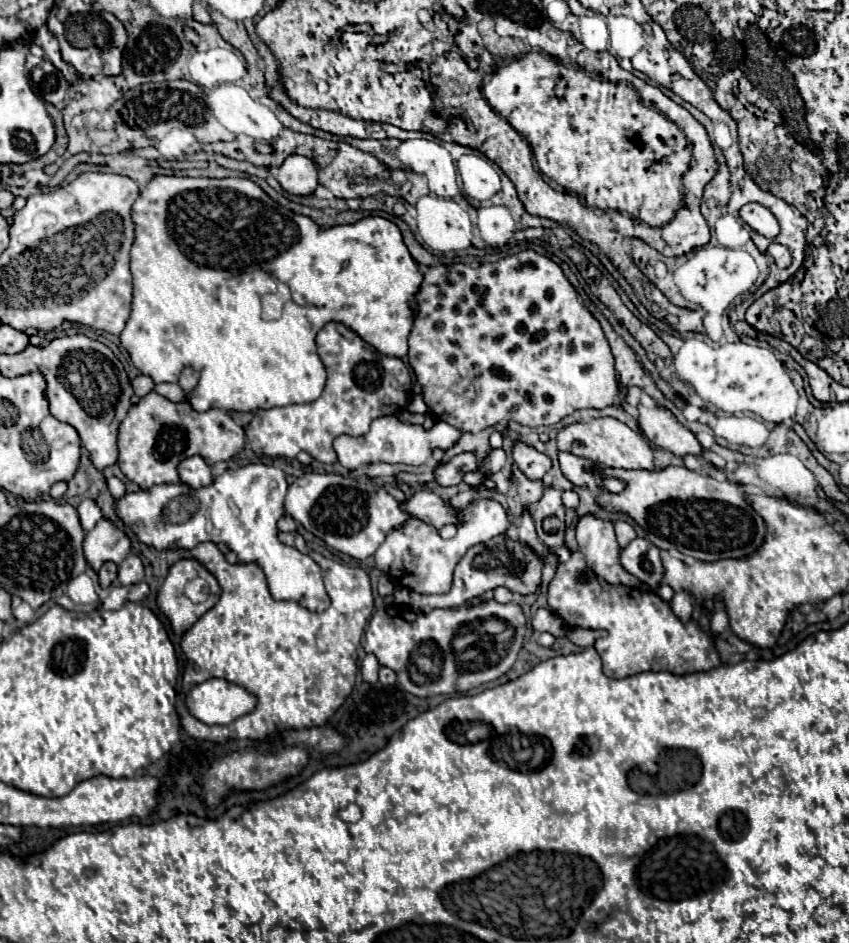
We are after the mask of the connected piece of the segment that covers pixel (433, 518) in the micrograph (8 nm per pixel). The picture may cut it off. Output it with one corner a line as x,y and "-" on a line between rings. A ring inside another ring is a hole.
427,490
413,492
407,500
401,502
401,508
409,516
413,516
417,520
423,520
425,524
431,524
435,528
457,522
457,516
455,516
457,510
447,508
445,502
439,496
435,496
433,492
427,492

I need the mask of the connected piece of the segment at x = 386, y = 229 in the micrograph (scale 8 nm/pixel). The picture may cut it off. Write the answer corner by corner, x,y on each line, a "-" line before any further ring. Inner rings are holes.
153,176
153,178
149,180
149,184
147,184
147,186
141,190
141,194
137,196
137,200
135,200
135,204
133,204
133,208
131,208
131,218
133,218
133,224
135,224
135,240
133,240
133,246
131,246
133,300
131,300
131,316
129,316
129,320
127,320
127,326
125,326
123,332
121,332
121,346
131,354
131,360
133,360
133,364
135,364
135,368
141,370
145,376
149,376
155,384
161,384
161,382
177,382
177,374
181,374
181,370
183,370
185,366
191,366
193,370
197,370
197,372
201,374
199,384
197,384
197,388
195,388
195,392
193,392
193,408
195,408
197,412
205,412
205,410
209,410
209,408
223,408
223,410
249,412
249,410
259,410
259,408
289,406
289,404
301,404
301,402
313,402
313,400
317,400
317,398
321,396
321,390
325,388
325,366
323,366
323,362
321,362
319,356
317,356
315,334
317,334
317,330
321,330
321,326
325,326
325,322
331,322
331,320
339,320
339,322
343,322
345,326
349,326
351,330
355,330
361,338
365,338
365,342
369,342
375,350
379,350
379,352
385,354
385,356
393,356
393,358
405,358
405,356
407,356
407,338
409,338
409,332
411,332
411,328
413,328
413,320
415,320
415,310
413,310
413,308
417,306
417,304
415,304
415,294
419,292
419,286
421,286
421,282
423,282
423,274
419,272
417,262
411,258
407,246
403,244
401,230
397,228
397,224
393,224
393,222
389,222
389,220
385,220
385,218
381,218
381,216
369,216
369,218
363,218
363,220
359,220
359,222
355,222
355,224
349,224
349,226
333,226
333,228
329,228
329,230
321,230
321,228
319,228
313,220
309,220
307,216
293,214
293,212
289,212
287,208
283,208
281,204
277,204
275,200
271,200
271,198
269,198
269,196
267,196
267,194
255,184
255,182
251,182
251,180
247,180
247,178
223,178
223,180
211,180
211,178
177,178
177,176
-
269,272
271,272
279,282
285,282
285,284
289,286
289,292
291,292
291,296
293,296
293,302
287,302
287,304
285,304
285,308
283,308
283,312
281,312
281,318
279,318
277,322
255,322
255,320
261,318
261,296
277,292
277,280
275,280
-
209,308
211,308
211,310
217,310
217,314
221,314
221,322
225,322
225,324
217,324
217,314
211,312

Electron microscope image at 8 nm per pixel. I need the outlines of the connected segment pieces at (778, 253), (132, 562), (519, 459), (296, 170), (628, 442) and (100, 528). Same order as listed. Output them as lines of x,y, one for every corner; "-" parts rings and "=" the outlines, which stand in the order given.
773,242
773,244
767,248
767,254
775,260
775,264
777,264
779,268
789,266
789,262
791,262
791,254
789,254
789,250
787,250
785,246
777,244
777,242
=
131,554
125,558
125,562
118,565
117,579
123,586
131,586
143,580
143,562
139,556
=
521,442
513,446
513,460
529,480
541,480
551,470
551,460
545,454
=
291,154
283,160
283,164
279,166
277,180
285,192
295,196
313,194
319,186
315,164
299,154
=
593,418
591,422
575,422
565,426
557,432
557,448
563,452
571,452
575,456
593,460
603,466
611,468
625,468
625,470
653,470
653,450
649,442
635,430
631,430
627,424
615,420
615,418
=
101,518
97,526
85,536
85,558
93,570
99,570
103,562
111,560
119,564
131,550
129,536
111,520

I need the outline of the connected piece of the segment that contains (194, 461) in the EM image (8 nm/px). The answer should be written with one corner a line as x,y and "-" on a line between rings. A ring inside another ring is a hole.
201,456
185,458
183,462
179,462
177,472
179,472
181,482
191,488
201,488
201,486
207,486
209,482
213,482
211,468
205,464
205,460

